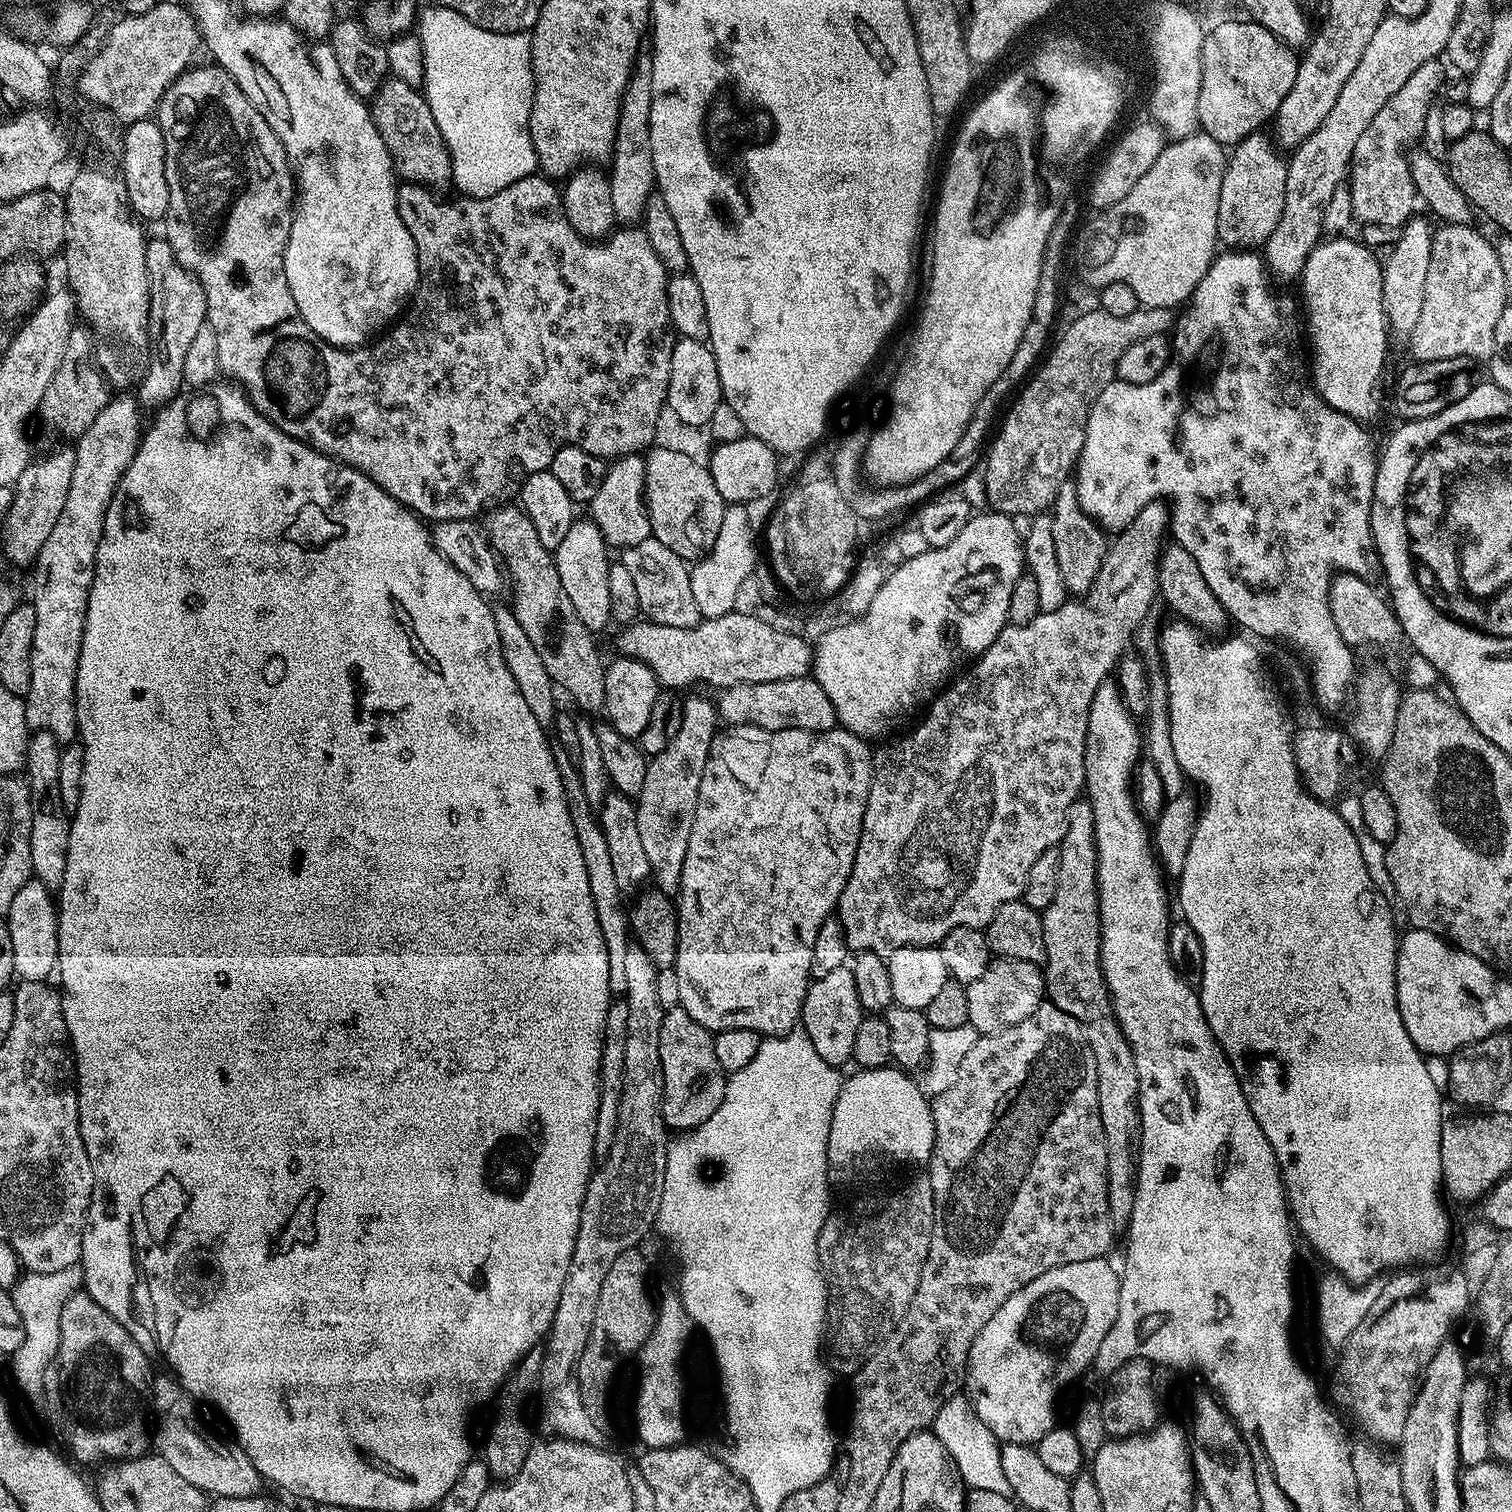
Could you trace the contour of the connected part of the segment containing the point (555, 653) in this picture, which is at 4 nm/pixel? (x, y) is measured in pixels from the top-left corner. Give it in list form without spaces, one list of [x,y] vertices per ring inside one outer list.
[[[512,504],[494,509],[482,523],[493,553],[506,569],[507,579],[508,576],[512,579],[510,607],[518,622],[522,622],[522,630],[526,630],[534,650],[538,650],[542,663],[546,665],[546,674],[550,674],[557,689],[563,695],[565,692],[578,707],[599,713],[606,698],[606,664],[600,661],[597,637],[582,626],[574,614],[574,606],[570,606],[570,598],[566,598],[566,590],[562,590],[562,578],[558,578],[553,553],[542,546],[538,533],[534,531],[534,522],[530,522],[523,508]]]

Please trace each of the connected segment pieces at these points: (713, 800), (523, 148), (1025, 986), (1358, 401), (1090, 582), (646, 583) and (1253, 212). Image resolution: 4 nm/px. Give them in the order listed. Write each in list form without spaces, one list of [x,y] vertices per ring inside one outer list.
[[[737,724],[725,727],[725,729],[725,732],[724,729],[717,731],[716,736],[712,739],[712,749],[708,755],[706,766],[702,770],[702,786],[698,790],[698,806],[694,814],[694,826],[690,830],[690,846],[686,846],[686,862],[682,862],[682,878],[680,879],[678,915],[676,918],[678,922],[678,950],[676,951],[676,967],[674,969],[674,975],[676,975],[676,996],[680,999],[677,1000],[679,1007],[684,1008],[686,1014],[690,1014],[690,1018],[694,1018],[694,1022],[698,1022],[713,1034],[722,1030],[730,1030],[731,1028],[741,1028],[742,1030],[754,1030],[764,1038],[782,1036],[785,1032],[790,1032],[793,1028],[797,1027],[800,1011],[804,1005],[804,999],[808,993],[808,985],[812,975],[811,956],[814,954],[815,938],[818,936],[818,930],[822,926],[822,922],[829,919],[833,915],[834,909],[839,905],[840,895],[850,878],[850,870],[854,866],[862,822],[866,814],[866,802],[872,789],[872,752],[870,748],[864,745],[867,743],[861,737],[855,736],[853,732],[848,731],[843,726],[837,726],[828,732],[807,732],[801,728],[779,728],[771,732],[765,728],[755,728],[752,724]]]
[[[439,6],[421,11],[418,37],[424,54],[425,100],[438,123],[452,158],[453,185],[469,199],[492,197],[499,190],[537,169],[536,152],[529,136],[529,114],[533,104],[532,38],[529,33],[502,34],[482,30],[457,11]]]
[[[993,959],[986,970],[986,974],[982,974],[982,978],[970,982],[966,987],[968,990],[966,1006],[970,1009],[968,1023],[974,1026],[974,1030],[978,1034],[1006,1030],[1010,1026],[1022,1022],[1022,1018],[1030,1018],[1030,1014],[1034,1014],[1034,1010],[1038,1010],[1038,1006],[1045,1003],[1046,1000],[1043,971],[1037,965],[1021,960]]]
[[[1328,238],[1318,243],[1309,254],[1302,273],[1304,280],[1304,304],[1308,307],[1306,332],[1312,335],[1310,348],[1310,379],[1320,397],[1334,410],[1368,422],[1376,412],[1376,383],[1384,372],[1386,356],[1387,321],[1382,306],[1382,278],[1384,270],[1381,261],[1364,244],[1347,238]]]
[[[1072,486],[1060,489],[1050,515],[1054,530],[1054,547],[1058,554],[1058,570],[1062,570],[1062,582],[1073,597],[1083,597],[1094,586],[1094,578],[1098,578],[1098,570],[1104,564],[1104,556],[1110,547],[1106,533],[1080,509],[1076,489]]]
[[[654,539],[638,542],[638,546],[623,549],[622,563],[630,570],[634,586],[638,590],[638,606],[641,613],[654,624],[692,628],[699,624],[702,617],[698,602],[694,602],[694,590],[690,590],[692,577],[689,565],[670,546]]]
[[[1258,131],[1241,140],[1231,149],[1224,166],[1222,194],[1218,198],[1218,240],[1228,250],[1256,250],[1264,246],[1282,216],[1288,166],[1273,141],[1264,135]]]

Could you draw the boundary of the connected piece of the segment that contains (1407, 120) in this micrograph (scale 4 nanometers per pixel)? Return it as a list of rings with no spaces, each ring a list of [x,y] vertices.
[[[1434,59],[1418,66],[1418,70],[1410,74],[1406,86],[1402,86],[1382,106],[1382,110],[1366,127],[1365,133],[1354,147],[1347,186],[1352,192],[1353,217],[1357,221],[1385,224],[1396,230],[1413,219],[1412,207],[1418,204],[1418,197],[1412,181],[1412,171],[1408,169],[1409,157],[1406,152],[1404,156],[1400,147],[1410,143],[1412,139],[1415,141],[1421,135],[1427,112],[1434,106],[1435,100],[1432,99],[1444,80],[1440,63],[1439,59]]]

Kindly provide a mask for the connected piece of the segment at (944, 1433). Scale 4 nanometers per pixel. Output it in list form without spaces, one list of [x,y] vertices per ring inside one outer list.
[[[957,1394],[952,1396],[938,1410],[936,1421],[931,1426],[931,1431],[946,1446],[960,1469],[960,1475],[969,1489],[994,1490],[994,1494],[1012,1496],[1010,1482],[1006,1480],[1006,1473],[1002,1470],[1002,1458],[1000,1457],[1001,1441],[996,1435],[978,1418],[976,1409],[967,1395]]]

